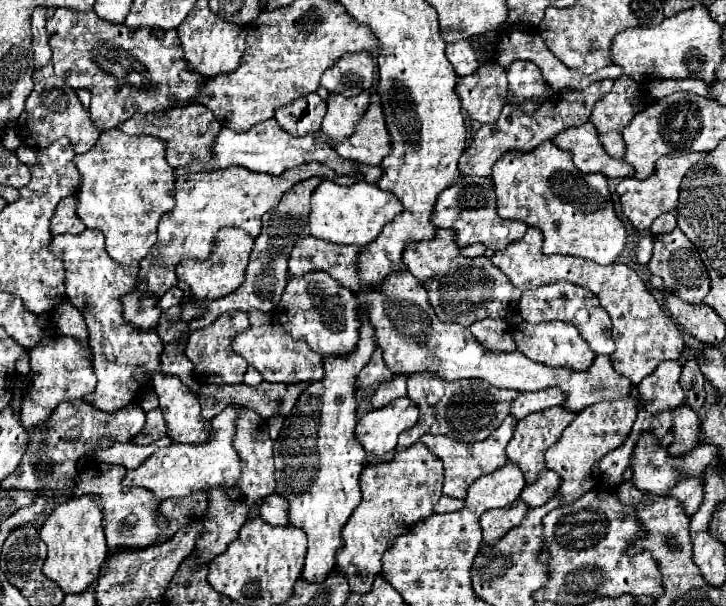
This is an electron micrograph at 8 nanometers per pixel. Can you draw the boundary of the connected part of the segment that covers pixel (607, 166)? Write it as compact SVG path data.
M591 122L579 128L567 128L567 132L555 136L555 146L571 152L573 164L583 174L603 174L607 178L633 176L631 166L625 160L615 160L607 156L607 152L599 144L599 136Z

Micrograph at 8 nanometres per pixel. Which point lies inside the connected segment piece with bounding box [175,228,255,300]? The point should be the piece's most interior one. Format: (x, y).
(223, 272)

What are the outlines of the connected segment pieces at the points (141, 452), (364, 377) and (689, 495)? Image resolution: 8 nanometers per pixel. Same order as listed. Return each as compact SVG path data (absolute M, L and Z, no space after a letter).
M167 435L149 446L135 446L131 442L129 444L113 444L105 450L99 450L95 454L95 460L105 462L105 464L125 466L127 470L131 470L131 468L137 468L139 464L143 464L158 448L164 448L171 444L171 439Z
M375 348L369 364L359 372L359 380L357 380L357 388L369 388L369 386L377 386L383 382L389 382L395 378L395 372L391 372L385 362L383 362L383 352L379 348Z
M683 478L675 484L675 488L669 490L669 496L681 500L687 508L687 514L693 516L703 500L703 484L697 478Z

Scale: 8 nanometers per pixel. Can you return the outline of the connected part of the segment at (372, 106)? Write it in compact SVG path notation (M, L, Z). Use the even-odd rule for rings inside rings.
M373 92L369 100L369 108L361 116L361 120L355 124L355 132L341 140L333 142L327 134L321 130L317 132L341 158L355 160L361 164L381 164L381 160L387 156L389 148L389 136L383 122L383 110L379 104L379 96Z

